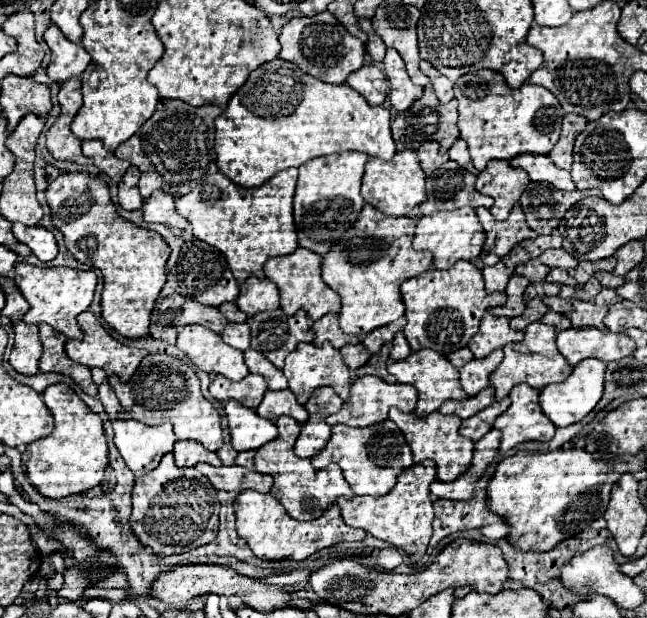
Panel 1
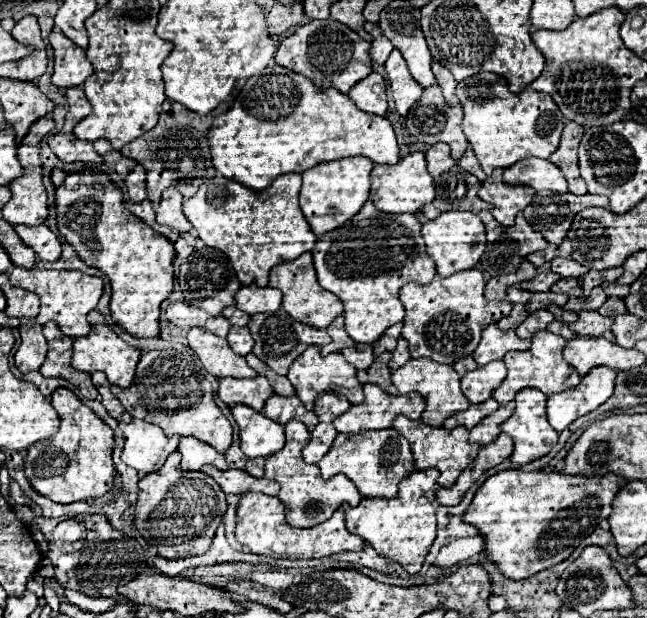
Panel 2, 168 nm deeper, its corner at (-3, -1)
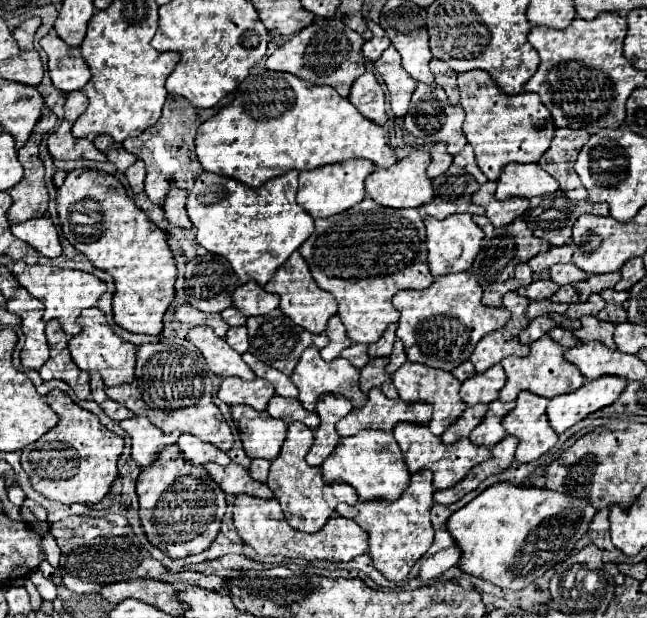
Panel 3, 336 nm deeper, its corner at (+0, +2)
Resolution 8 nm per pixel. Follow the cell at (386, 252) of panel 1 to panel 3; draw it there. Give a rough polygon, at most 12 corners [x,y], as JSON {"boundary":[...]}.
{"boundary":[[366,197],[300,247],[354,343],[430,287],[418,209]]}

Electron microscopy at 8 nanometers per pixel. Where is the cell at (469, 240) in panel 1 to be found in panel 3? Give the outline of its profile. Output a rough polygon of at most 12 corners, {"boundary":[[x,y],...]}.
{"boundary":[[468,213],[424,217],[434,277],[466,271],[484,231]]}

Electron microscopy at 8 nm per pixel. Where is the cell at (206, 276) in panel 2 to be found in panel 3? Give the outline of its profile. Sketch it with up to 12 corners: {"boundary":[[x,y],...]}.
{"boundary":[[206,253],[178,267],[174,305],[232,307],[240,285],[228,261]]}

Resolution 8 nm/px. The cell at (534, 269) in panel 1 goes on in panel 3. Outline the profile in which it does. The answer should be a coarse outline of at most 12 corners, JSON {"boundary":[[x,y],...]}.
{"boundary":[[552,279],[532,281],[520,293],[532,301],[548,299],[558,291]]}

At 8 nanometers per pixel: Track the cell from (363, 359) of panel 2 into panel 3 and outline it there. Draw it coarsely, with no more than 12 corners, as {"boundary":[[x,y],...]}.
{"boundary":[[350,345],[344,349],[354,367],[362,369],[370,361],[368,345]]}

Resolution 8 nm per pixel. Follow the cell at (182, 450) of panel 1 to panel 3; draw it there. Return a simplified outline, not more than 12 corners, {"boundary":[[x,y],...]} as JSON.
{"boundary":[[182,433],[178,447],[184,461],[228,465],[230,457],[218,447]]}

